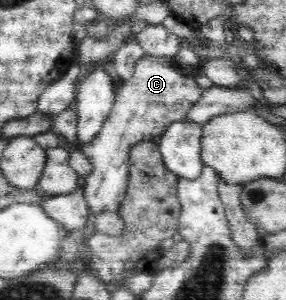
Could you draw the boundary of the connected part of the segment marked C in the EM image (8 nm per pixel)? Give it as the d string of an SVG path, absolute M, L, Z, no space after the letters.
M145 55L136 62L132 78L123 81L117 87L111 113L100 128L100 132L96 134L96 138L89 144L78 147L80 152L86 155L94 165L93 171L86 177L86 185L83 186L90 213L97 215L98 213L117 212L127 190L128 159L132 146L143 141L156 140L172 122L184 121L188 110L202 98L202 94L204 91L195 80L195 75L183 74L174 57Z

